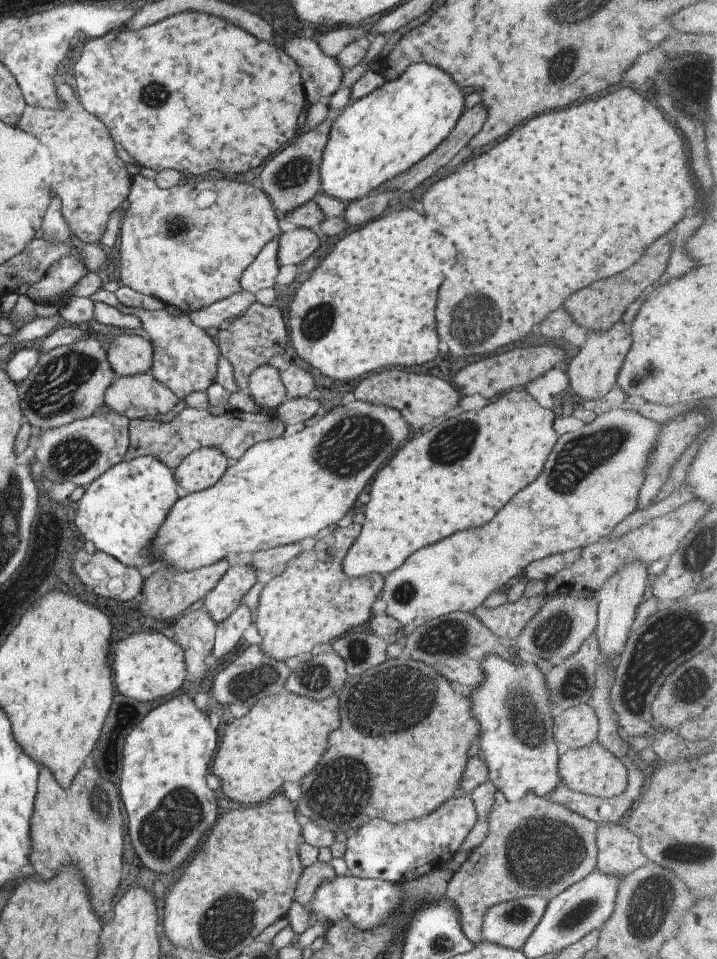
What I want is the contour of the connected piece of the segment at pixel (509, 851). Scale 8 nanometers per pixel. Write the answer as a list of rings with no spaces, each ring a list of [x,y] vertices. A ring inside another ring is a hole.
[[[496,791],[491,810],[487,814],[487,830],[481,844],[470,851],[459,869],[447,882],[445,897],[455,904],[459,912],[459,928],[463,936],[471,943],[477,942],[481,936],[483,914],[489,906],[499,902],[523,896],[541,896],[545,899],[554,898],[569,886],[583,880],[594,869],[596,864],[596,831],[595,822],[578,816],[565,806],[548,798],[540,798],[533,794],[516,802],[507,802],[503,794]]]

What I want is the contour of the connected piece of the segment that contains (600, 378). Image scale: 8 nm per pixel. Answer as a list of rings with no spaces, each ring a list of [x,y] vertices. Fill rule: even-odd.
[[[623,320],[611,324],[607,332],[587,331],[584,345],[572,352],[571,359],[568,360],[567,370],[565,370],[568,386],[573,391],[576,402],[585,400],[599,400],[609,394],[609,390],[616,385],[615,380],[623,358],[631,346],[630,324],[625,324]]]

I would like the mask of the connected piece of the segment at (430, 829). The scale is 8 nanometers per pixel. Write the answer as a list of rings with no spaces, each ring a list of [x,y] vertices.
[[[457,795],[419,820],[390,824],[375,819],[348,833],[344,862],[352,877],[400,884],[445,865],[475,826],[477,812],[469,796]]]

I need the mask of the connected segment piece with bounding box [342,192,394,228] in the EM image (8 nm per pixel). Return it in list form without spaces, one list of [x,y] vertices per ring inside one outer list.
[[[373,192],[361,199],[346,204],[345,212],[342,215],[347,224],[352,228],[361,227],[374,218],[380,218],[386,208],[388,200],[394,192]]]

